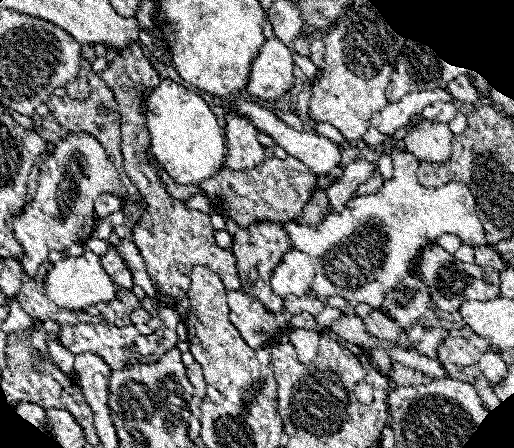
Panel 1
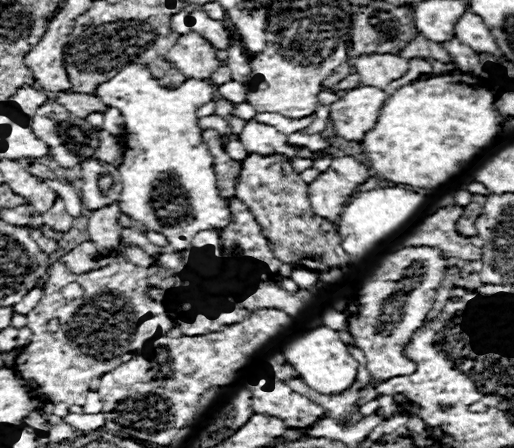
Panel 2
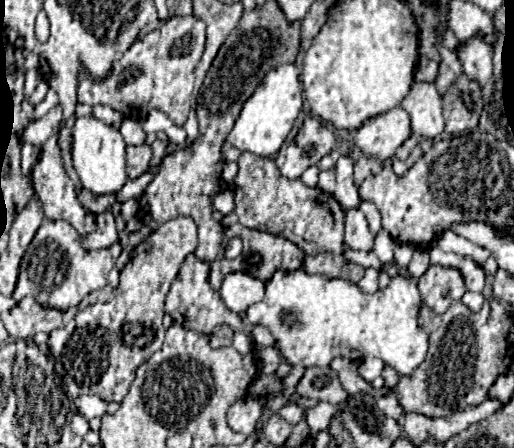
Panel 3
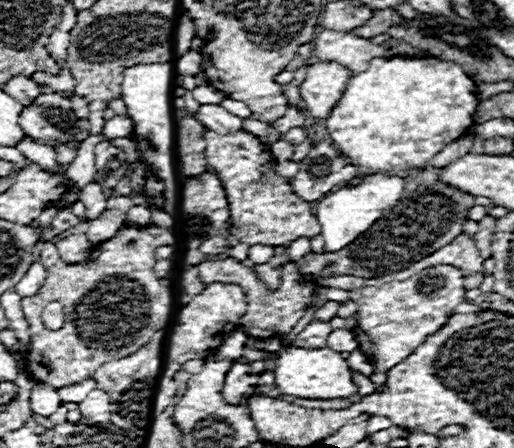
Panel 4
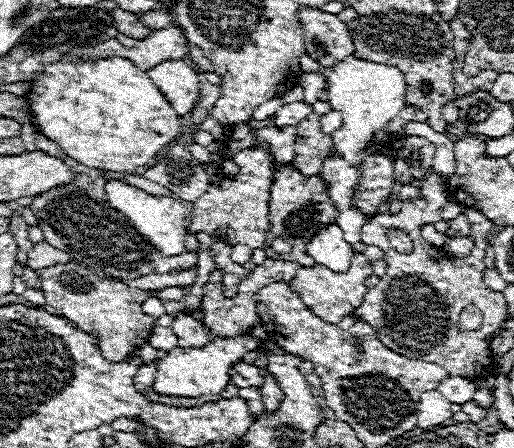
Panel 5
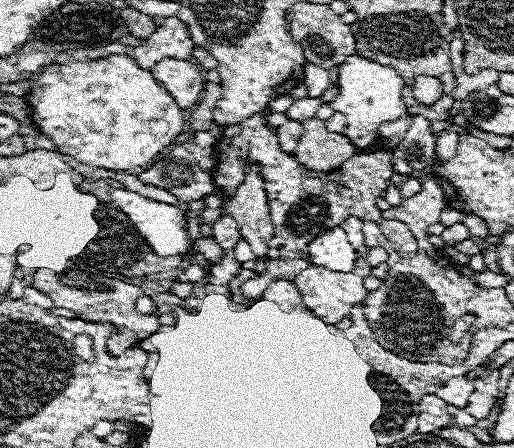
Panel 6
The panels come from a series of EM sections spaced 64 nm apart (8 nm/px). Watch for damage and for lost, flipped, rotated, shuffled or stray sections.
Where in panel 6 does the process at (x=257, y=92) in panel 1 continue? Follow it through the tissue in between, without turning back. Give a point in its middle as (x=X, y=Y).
(x=184, y=81)

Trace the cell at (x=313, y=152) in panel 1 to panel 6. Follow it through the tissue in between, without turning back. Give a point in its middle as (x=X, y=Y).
(x=305, y=108)

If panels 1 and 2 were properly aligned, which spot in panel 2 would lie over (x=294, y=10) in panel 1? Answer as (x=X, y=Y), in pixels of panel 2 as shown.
(x=389, y=59)

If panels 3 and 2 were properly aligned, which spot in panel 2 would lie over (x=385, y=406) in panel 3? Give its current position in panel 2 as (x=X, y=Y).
(x=75, y=113)

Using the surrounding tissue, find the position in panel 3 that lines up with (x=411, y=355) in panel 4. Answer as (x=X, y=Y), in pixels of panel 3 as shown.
(x=117, y=67)

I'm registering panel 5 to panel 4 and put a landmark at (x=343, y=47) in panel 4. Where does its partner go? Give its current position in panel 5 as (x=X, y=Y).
(x=155, y=48)

